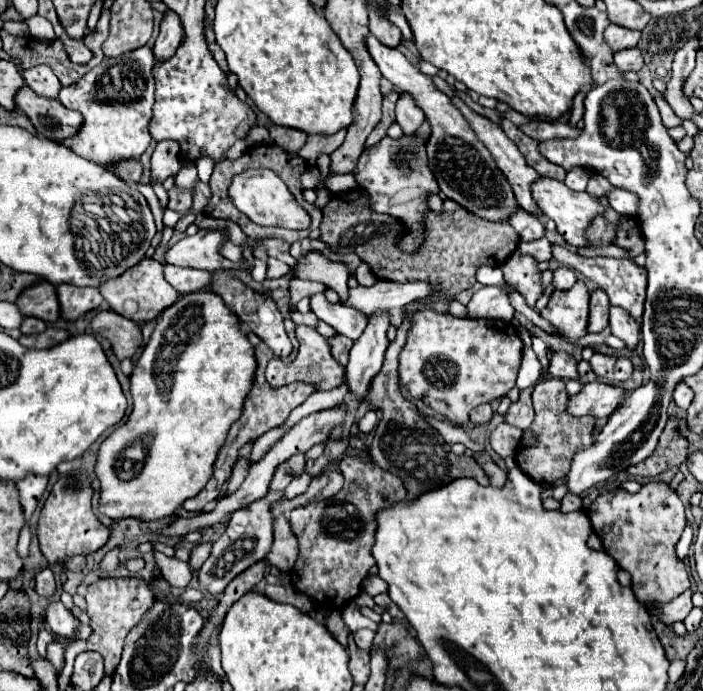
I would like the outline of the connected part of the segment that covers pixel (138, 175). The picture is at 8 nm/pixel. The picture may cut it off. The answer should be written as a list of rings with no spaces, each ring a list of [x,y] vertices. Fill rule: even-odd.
[[[126,159],[126,163],[118,163],[118,167],[106,167],[108,171],[114,171],[122,181],[130,185],[138,185],[142,179],[142,163],[138,159]]]

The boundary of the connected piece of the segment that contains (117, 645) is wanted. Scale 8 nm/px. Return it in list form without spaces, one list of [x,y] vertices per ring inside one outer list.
[[[98,579],[96,583],[88,585],[86,593],[86,613],[90,617],[92,635],[86,639],[86,651],[96,651],[104,657],[104,675],[114,675],[122,645],[128,631],[142,619],[146,609],[152,607],[154,595],[142,579]]]

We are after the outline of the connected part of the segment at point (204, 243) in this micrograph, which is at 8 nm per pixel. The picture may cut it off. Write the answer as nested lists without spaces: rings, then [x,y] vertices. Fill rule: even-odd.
[[[198,231],[194,237],[184,237],[182,241],[174,243],[164,259],[170,265],[178,267],[190,267],[190,269],[204,269],[204,271],[216,271],[216,269],[232,269],[251,272],[246,260],[234,263],[224,259],[218,249],[220,243],[226,241],[226,235],[220,231]]]

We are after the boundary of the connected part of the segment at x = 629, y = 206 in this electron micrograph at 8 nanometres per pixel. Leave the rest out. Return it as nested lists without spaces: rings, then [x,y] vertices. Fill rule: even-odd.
[[[612,189],[606,193],[606,199],[608,199],[608,205],[620,213],[620,215],[636,215],[636,209],[638,209],[638,197],[630,191],[624,191],[624,189]]]

